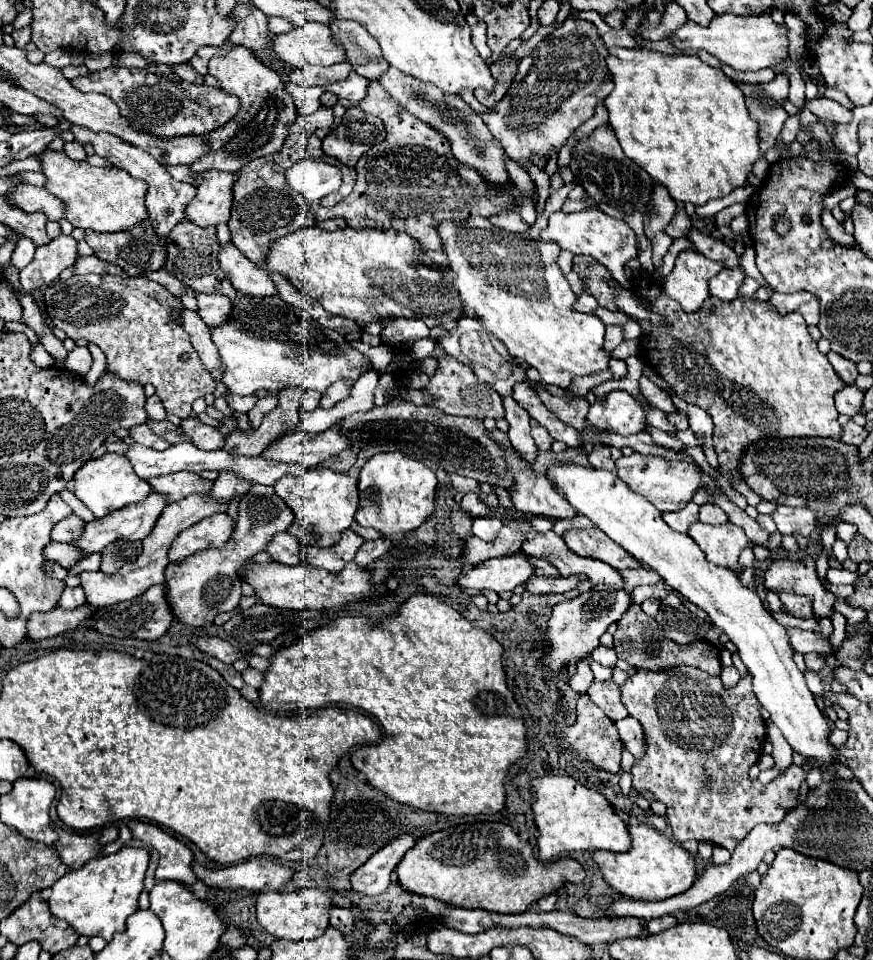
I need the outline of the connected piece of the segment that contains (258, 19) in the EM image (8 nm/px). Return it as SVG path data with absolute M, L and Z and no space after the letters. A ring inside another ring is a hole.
M237 5L233 15L237 17L239 25L231 33L231 43L245 45L253 51L265 51L271 41L265 13L259 9L247 9L243 5Z

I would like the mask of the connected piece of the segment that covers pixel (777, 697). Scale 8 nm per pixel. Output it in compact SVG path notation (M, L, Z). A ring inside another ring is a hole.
M555 461L547 469L547 477L573 505L573 509L605 531L607 537L619 543L635 559L657 571L669 587L703 609L711 617L713 625L729 637L753 677L753 691L757 699L771 713L771 721L781 729L793 751L813 759L813 767L835 761L835 749L829 745L829 723L817 709L813 693L807 689L805 677L793 661L795 651L791 649L785 627L773 619L759 595L739 581L735 571L709 563L705 553L689 535L675 533L671 527L667 527L661 511L655 509L645 497L639 497L635 491L627 489L627 485L615 473L607 469L591 469L589 465L583 467Z

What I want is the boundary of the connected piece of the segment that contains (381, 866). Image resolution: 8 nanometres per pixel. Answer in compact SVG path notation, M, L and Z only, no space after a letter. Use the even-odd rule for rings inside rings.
M403 833L403 837L395 837L395 841L387 843L385 849L375 853L375 857L367 861L367 865L361 865L351 875L353 889L365 895L383 893L389 885L391 871L415 843L417 843L417 837L411 837L411 833Z

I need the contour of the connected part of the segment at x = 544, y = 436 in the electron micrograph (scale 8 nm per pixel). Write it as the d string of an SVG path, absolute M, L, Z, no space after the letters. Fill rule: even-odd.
M533 423L533 425L531 425L531 435L533 435L533 439L535 439L537 449L541 449L541 451L549 451L549 449L551 449L553 439L551 439L549 431L547 431L543 425Z

